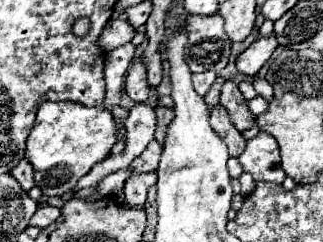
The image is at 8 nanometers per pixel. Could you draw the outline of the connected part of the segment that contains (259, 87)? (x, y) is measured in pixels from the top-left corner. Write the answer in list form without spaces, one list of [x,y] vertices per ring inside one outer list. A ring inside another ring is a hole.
[[[257,79],[257,81],[253,83],[253,87],[255,87],[255,91],[259,93],[259,97],[263,97],[265,101],[271,101],[271,99],[273,99],[273,87],[271,87],[265,79]]]

